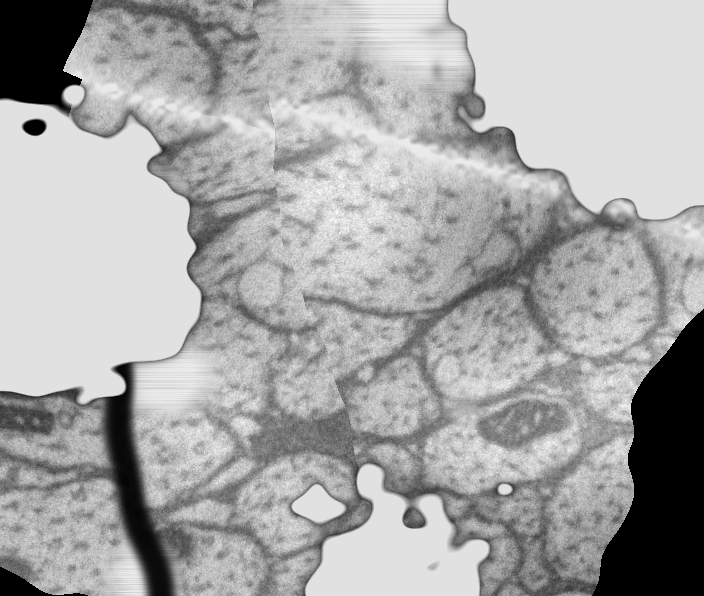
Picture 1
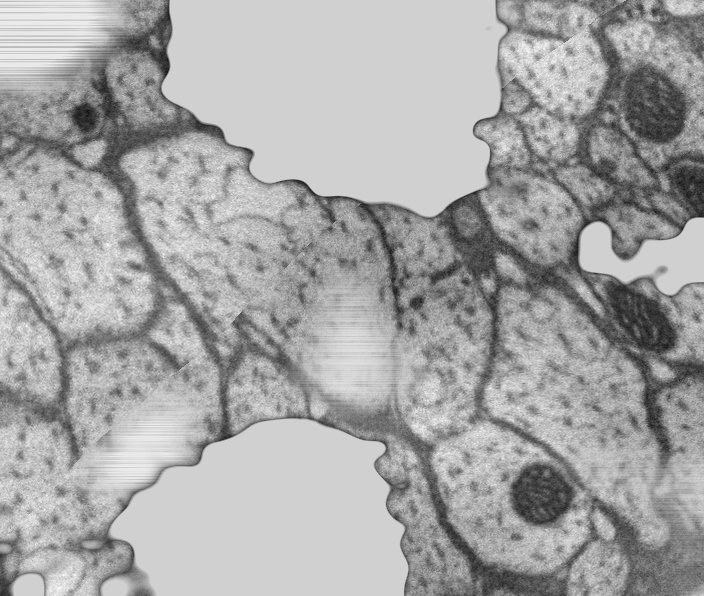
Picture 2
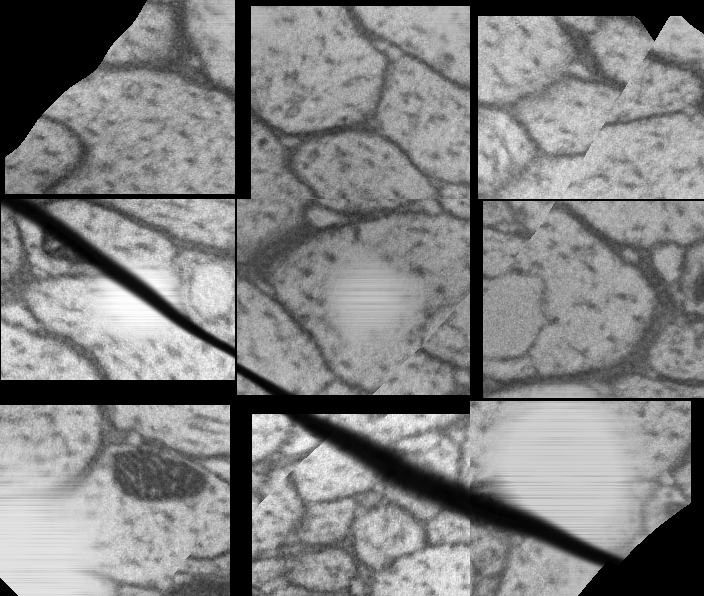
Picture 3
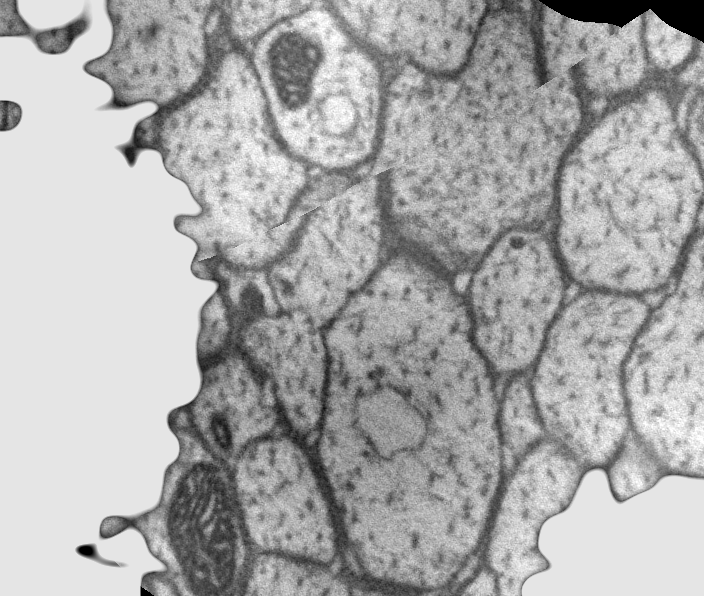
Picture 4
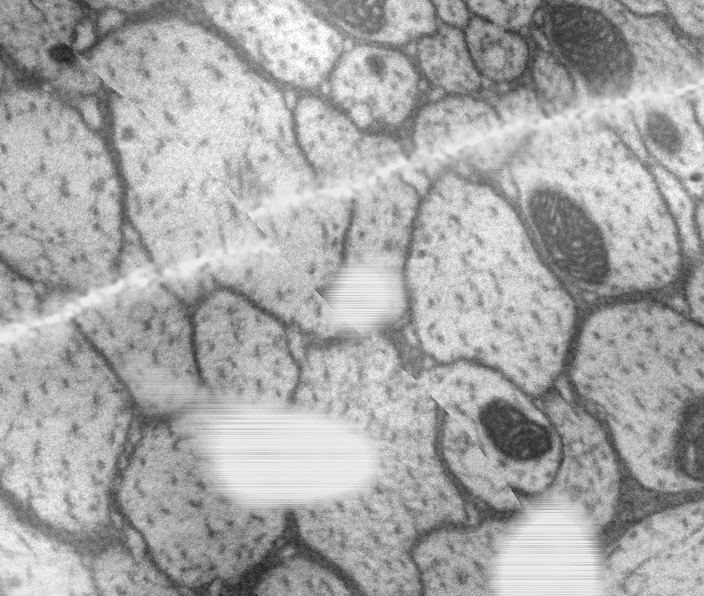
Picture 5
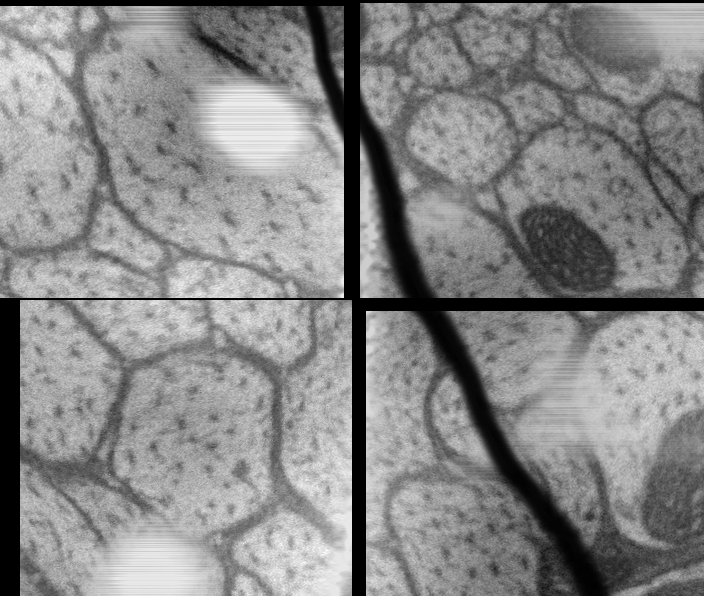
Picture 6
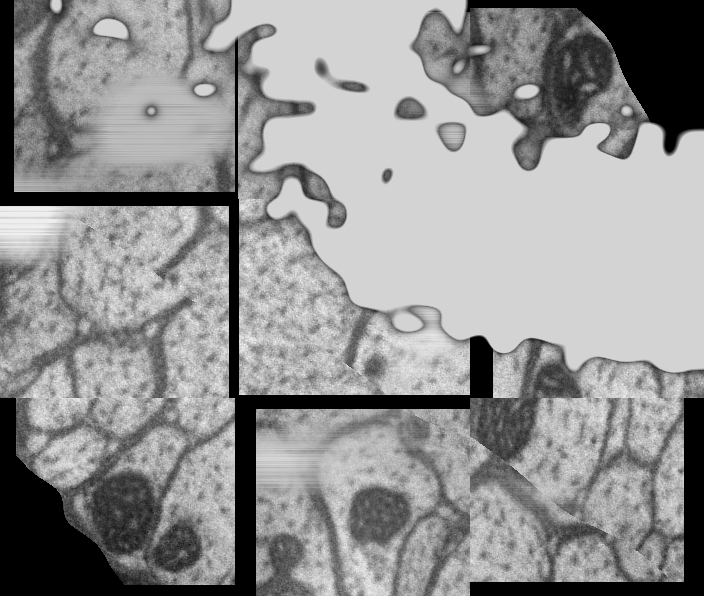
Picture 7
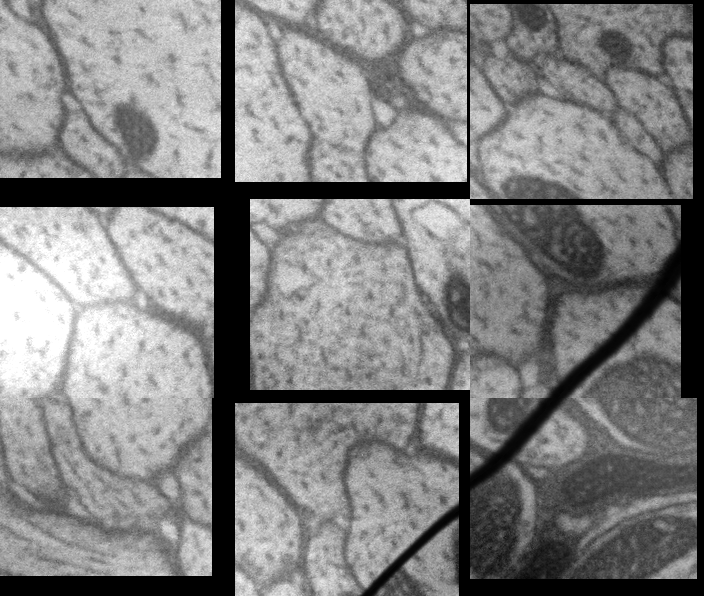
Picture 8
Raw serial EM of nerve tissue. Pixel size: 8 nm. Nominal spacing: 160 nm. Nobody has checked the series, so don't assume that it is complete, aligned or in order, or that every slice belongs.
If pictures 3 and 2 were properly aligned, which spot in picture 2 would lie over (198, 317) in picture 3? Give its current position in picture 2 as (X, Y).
(460, 376)

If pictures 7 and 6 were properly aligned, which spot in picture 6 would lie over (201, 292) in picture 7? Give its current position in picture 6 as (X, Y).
(317, 390)

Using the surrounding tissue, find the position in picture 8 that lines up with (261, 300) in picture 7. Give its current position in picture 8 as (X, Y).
(342, 372)

